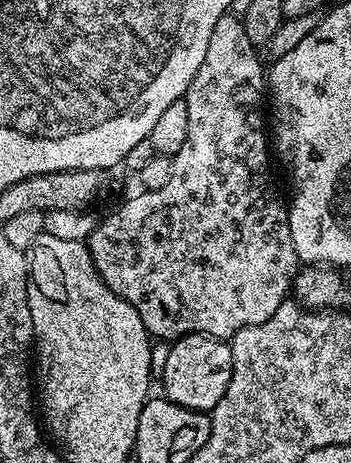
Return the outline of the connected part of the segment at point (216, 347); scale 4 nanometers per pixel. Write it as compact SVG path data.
M191 333L175 338L168 345L168 354L158 381L164 384L163 396L187 409L208 413L226 395L232 374L232 347L227 340L208 337L205 333Z

